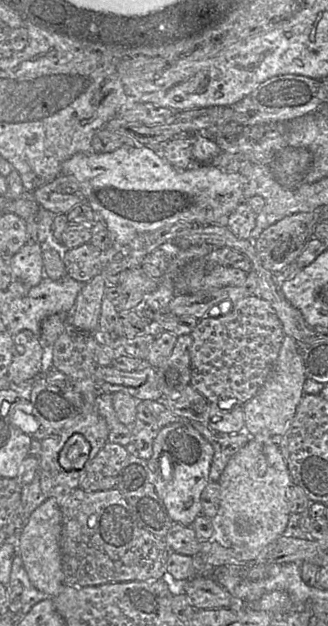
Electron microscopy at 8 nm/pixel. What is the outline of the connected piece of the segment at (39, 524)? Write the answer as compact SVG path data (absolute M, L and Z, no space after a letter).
M47 498L26 521L19 538L19 554L35 588L49 597L57 596L64 584L60 552L61 509L55 498Z

